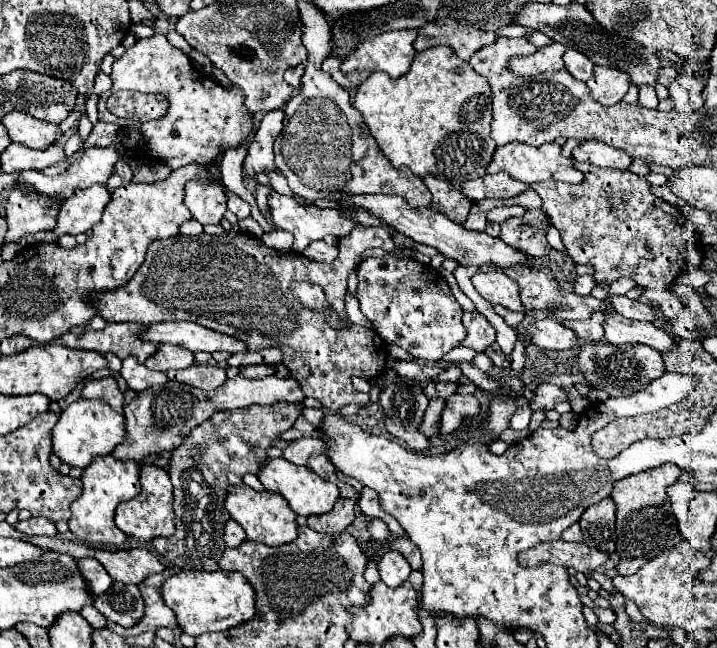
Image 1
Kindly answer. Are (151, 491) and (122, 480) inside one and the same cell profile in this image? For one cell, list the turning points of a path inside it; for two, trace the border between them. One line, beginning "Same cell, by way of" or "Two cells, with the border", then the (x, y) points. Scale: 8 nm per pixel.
Two cells, with the border (114, 520), (116, 508), (122, 502), (128, 502), (128, 500), (132, 500), (132, 498), (135, 498), (142, 492), (140, 472), (145, 463)

